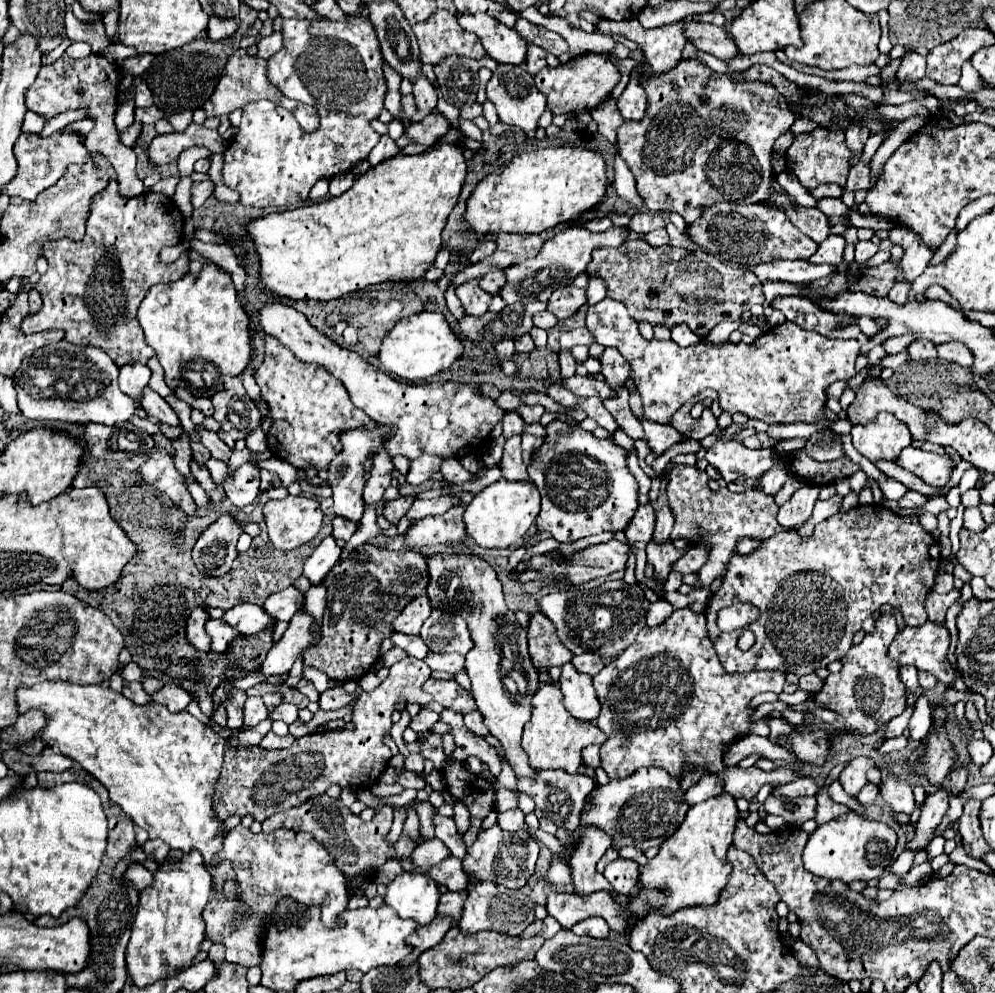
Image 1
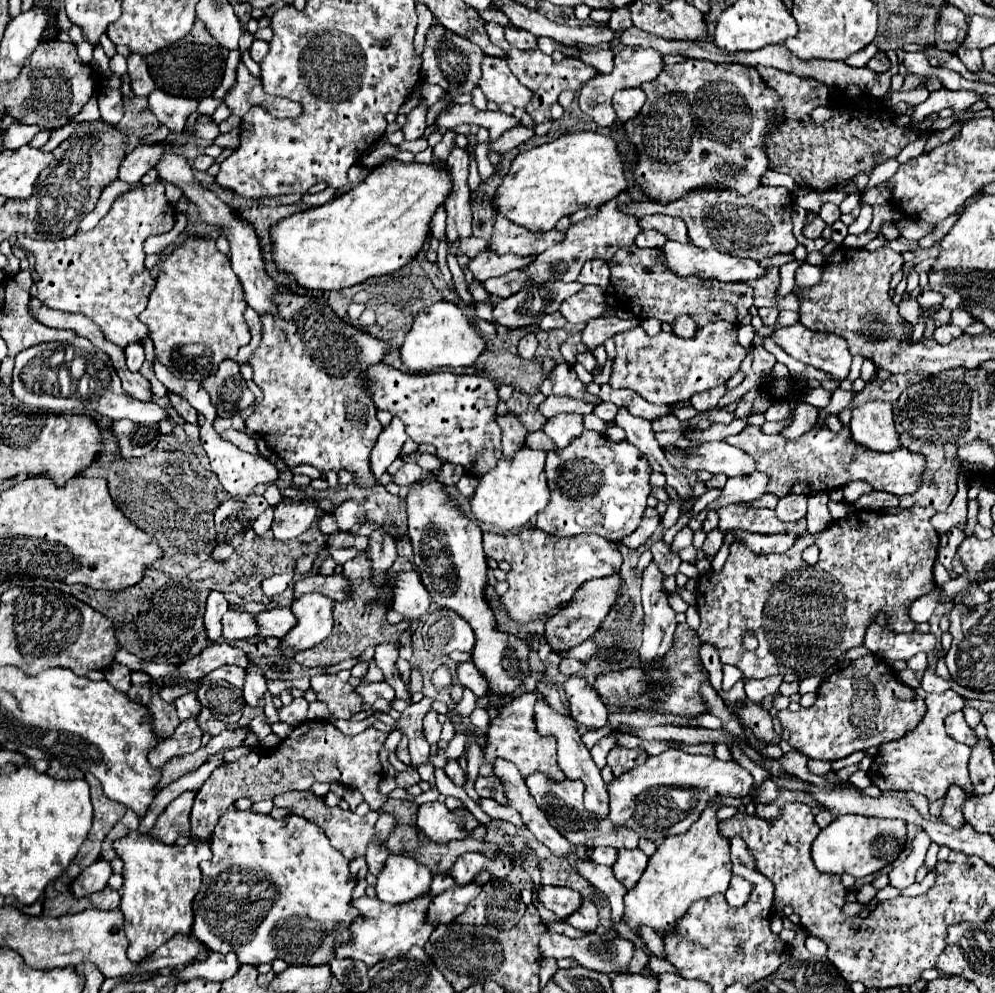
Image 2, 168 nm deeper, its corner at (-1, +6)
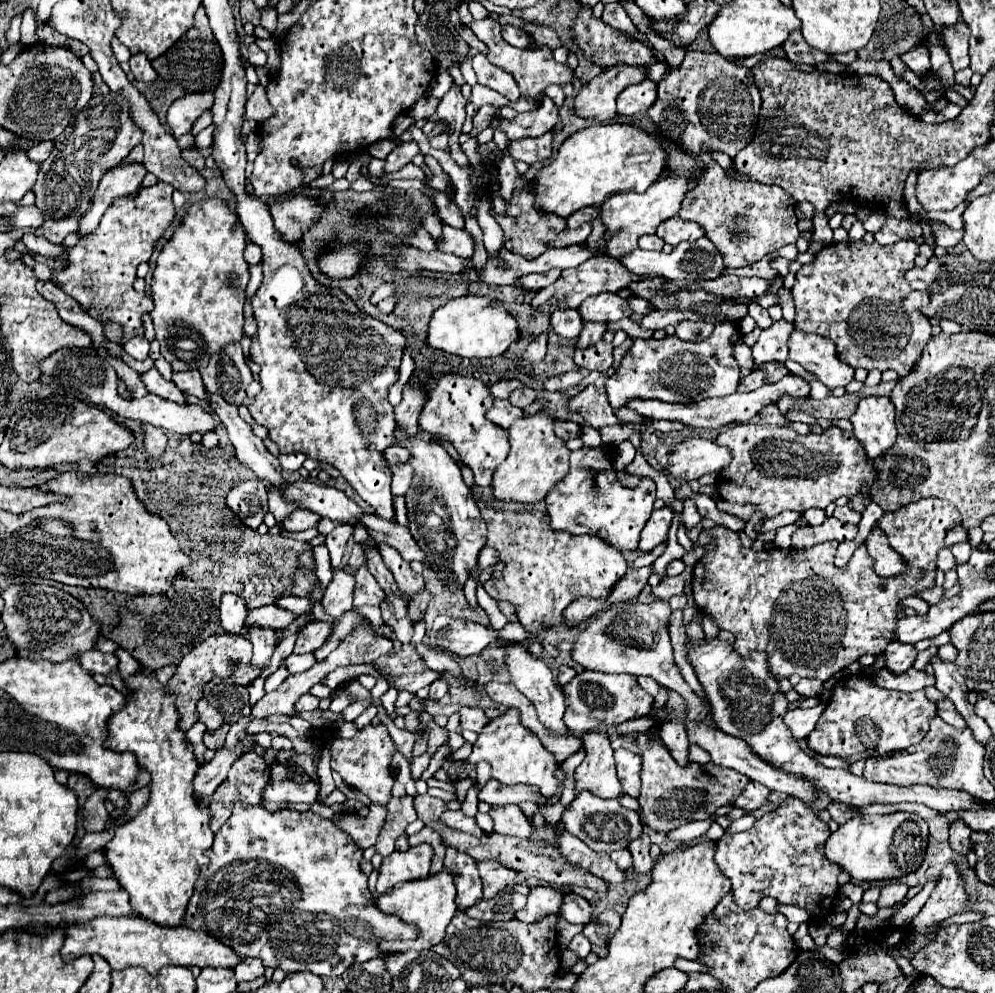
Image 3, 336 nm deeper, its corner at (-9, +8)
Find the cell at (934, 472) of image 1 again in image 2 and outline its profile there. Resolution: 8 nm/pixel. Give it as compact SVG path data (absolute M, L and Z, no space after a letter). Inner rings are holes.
M748 425L742 433L726 437L728 445L750 453L756 461L756 471L766 473L770 477L766 493L776 495L778 499L786 495L816 495L832 489L844 487L848 481L866 481L876 491L886 491L892 495L914 493L920 485L922 471L926 467L926 459L918 453L910 453L908 449L896 449L890 453L878 453L872 449L864 449L850 441L848 427L832 433L826 425L814 427L798 439L784 439L782 435L766 435L760 427Z

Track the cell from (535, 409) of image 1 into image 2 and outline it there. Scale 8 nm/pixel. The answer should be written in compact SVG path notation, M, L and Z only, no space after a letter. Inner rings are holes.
M550 395L540 403L540 413L546 417L554 417L558 413L580 413L580 415L588 415L594 411L594 403L586 403L586 401L578 401L572 397L558 397L558 395Z

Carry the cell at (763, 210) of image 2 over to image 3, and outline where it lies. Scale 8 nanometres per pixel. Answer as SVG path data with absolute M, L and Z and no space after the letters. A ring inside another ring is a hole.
M710 153L698 159L700 177L694 189L690 189L682 201L678 215L688 221L696 221L706 231L706 237L726 257L728 267L746 267L768 253L774 253L790 243L796 243L800 231L796 227L796 199L778 185L764 185L756 181L736 181L710 157Z

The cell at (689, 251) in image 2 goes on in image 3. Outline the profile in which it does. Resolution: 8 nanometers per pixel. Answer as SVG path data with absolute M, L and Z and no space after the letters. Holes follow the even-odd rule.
M702 237L702 239L696 239L696 241L684 241L684 243L676 245L670 253L638 249L638 251L632 251L630 255L624 255L620 261L634 275L662 275L662 277L672 279L672 281L688 281L688 283L716 279L726 269L722 253L714 247L714 243L708 237Z

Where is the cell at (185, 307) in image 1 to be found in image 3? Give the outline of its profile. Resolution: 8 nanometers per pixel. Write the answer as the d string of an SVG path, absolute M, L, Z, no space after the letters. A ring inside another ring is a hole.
M206 199L192 205L180 227L174 231L172 239L164 245L158 255L154 281L152 281L152 297L154 311L150 313L156 329L156 339L162 345L164 359L172 365L174 371L192 371L198 367L206 367L208 359L220 353L230 343L240 343L244 337L244 301L246 301L246 285L250 279L248 263L242 257L246 247L244 229L234 213L220 199Z

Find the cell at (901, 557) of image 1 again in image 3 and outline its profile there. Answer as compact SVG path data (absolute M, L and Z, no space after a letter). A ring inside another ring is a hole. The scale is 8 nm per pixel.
M932 497L920 499L920 501L916 501L916 503L910 503L910 505L902 507L902 509L896 511L896 513L884 513L882 519L876 521L876 527L888 537L892 549L894 549L894 551L902 557L902 561L904 561L904 571L902 571L900 575L894 575L894 577L880 577L880 575L874 573L874 559L870 559L870 555L868 555L866 543L862 543L862 545L856 549L856 553L852 555L852 561L850 561L846 567L840 569L840 567L834 565L834 553L836 553L838 541L820 543L820 545L814 545L814 547L802 549L802 551L796 551L796 549L772 549L772 551L766 551L766 549L764 549L764 551L756 553L756 551L752 551L752 549L746 549L746 547L742 545L740 537L738 537L734 531L724 529L724 527L714 527L714 529L710 529L710 531L702 531L702 533L700 533L700 539L698 539L698 545L706 545L710 539L716 539L718 549L716 549L714 553L706 553L706 555L696 563L696 567L694 567L694 577L692 577L694 601L696 601L696 605L698 605L708 617L712 617L712 619L716 621L716 625L718 625L720 629L726 629L726 631L730 631L730 633L736 637L734 649L736 649L736 653L738 653L742 659L750 657L750 653L754 653L754 651L762 651L762 653L768 655L768 671L770 671L770 675L776 677L776 679L784 679L784 677L790 677L790 675L798 673L800 677L814 677L814 679L826 681L830 675L838 673L840 669L846 669L846 667L848 667L850 663L854 663L858 657L868 655L868 653L870 653L870 655L876 655L876 653L882 653L882 651L886 649L888 641L890 641L892 635L894 635L896 623L898 623L898 615L896 615L898 603L900 603L904 597L908 597L908 595L916 595L916 593L920 593L920 591L924 591L924 589L932 589L932 587L936 585L936 555L938 555L938 551L944 547L944 535L946 535L946 531L952 529L958 521L960 521L960 513L958 513L958 509L956 509L952 503L946 503L944 499L932 499Z

